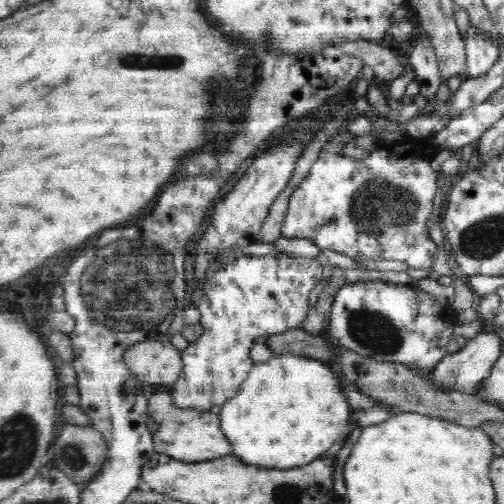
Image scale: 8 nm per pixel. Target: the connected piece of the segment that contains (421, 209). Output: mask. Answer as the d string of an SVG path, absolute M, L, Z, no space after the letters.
M342 130L331 137L320 150L310 173L290 195L286 216L283 218L282 237L307 238L321 249L328 248L352 259L400 260L410 268L431 271L438 248L428 233L426 222L434 212L438 178L432 169L430 158L438 146L434 146L433 139L420 142L416 137L407 136L405 140L394 142L389 147L380 146L367 157L354 161L342 155L342 146L352 140L356 140L356 135Z

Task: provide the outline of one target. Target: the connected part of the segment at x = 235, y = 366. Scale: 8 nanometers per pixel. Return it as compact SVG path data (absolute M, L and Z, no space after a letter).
M241 255L233 259L232 264L224 265L215 272L206 282L203 297L196 306L201 314L199 323L203 333L180 351L182 375L171 386L171 397L176 402L176 408L180 406L180 409L194 408L197 412L210 411L214 406L224 405L237 394L254 364L250 357L254 340L258 336L285 333L287 330L302 327L309 312L310 292L322 280L322 268L323 265L316 259L306 257Z

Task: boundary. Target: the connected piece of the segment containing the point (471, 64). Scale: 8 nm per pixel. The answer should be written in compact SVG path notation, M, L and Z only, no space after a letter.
M470 30L464 44L465 53L468 54L465 72L467 78L486 74L500 56L500 48L493 43L493 40L490 42L482 32Z

